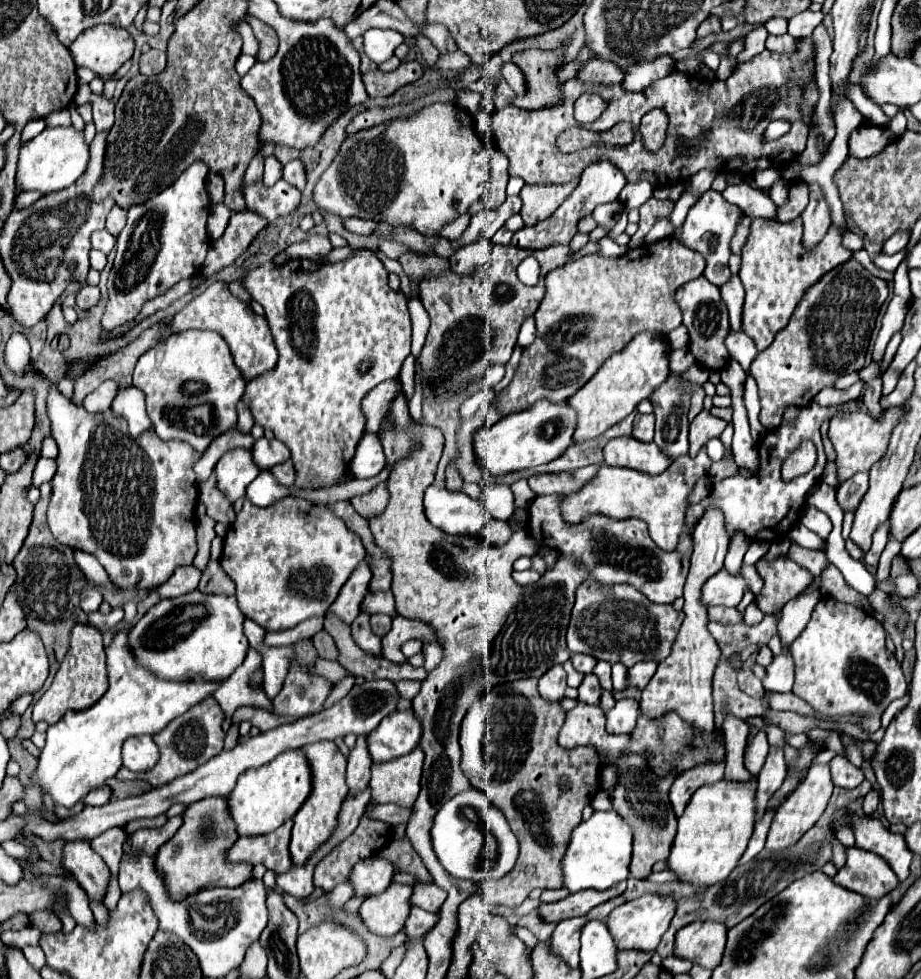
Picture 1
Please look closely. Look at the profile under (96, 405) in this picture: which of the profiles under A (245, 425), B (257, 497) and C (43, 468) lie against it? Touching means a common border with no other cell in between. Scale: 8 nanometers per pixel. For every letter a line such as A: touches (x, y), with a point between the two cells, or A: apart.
A: apart
B: apart
C: apart

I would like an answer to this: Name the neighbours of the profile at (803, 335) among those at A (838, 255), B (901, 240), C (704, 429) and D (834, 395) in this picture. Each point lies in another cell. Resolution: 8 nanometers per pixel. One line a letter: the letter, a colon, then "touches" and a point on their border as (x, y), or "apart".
A: touches (799, 299)
B: apart
C: apart
D: touches (820, 390)

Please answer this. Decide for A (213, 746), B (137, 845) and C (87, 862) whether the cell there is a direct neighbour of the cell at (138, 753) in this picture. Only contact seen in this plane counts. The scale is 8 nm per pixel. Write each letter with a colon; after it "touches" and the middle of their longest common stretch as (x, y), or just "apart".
A: touches (154, 763)
B: apart
C: apart

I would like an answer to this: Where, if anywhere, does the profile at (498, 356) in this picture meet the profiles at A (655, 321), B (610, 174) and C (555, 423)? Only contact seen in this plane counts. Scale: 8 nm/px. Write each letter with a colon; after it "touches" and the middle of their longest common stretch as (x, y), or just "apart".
A: touches (544, 284)
B: touches (539, 248)
C: apart

